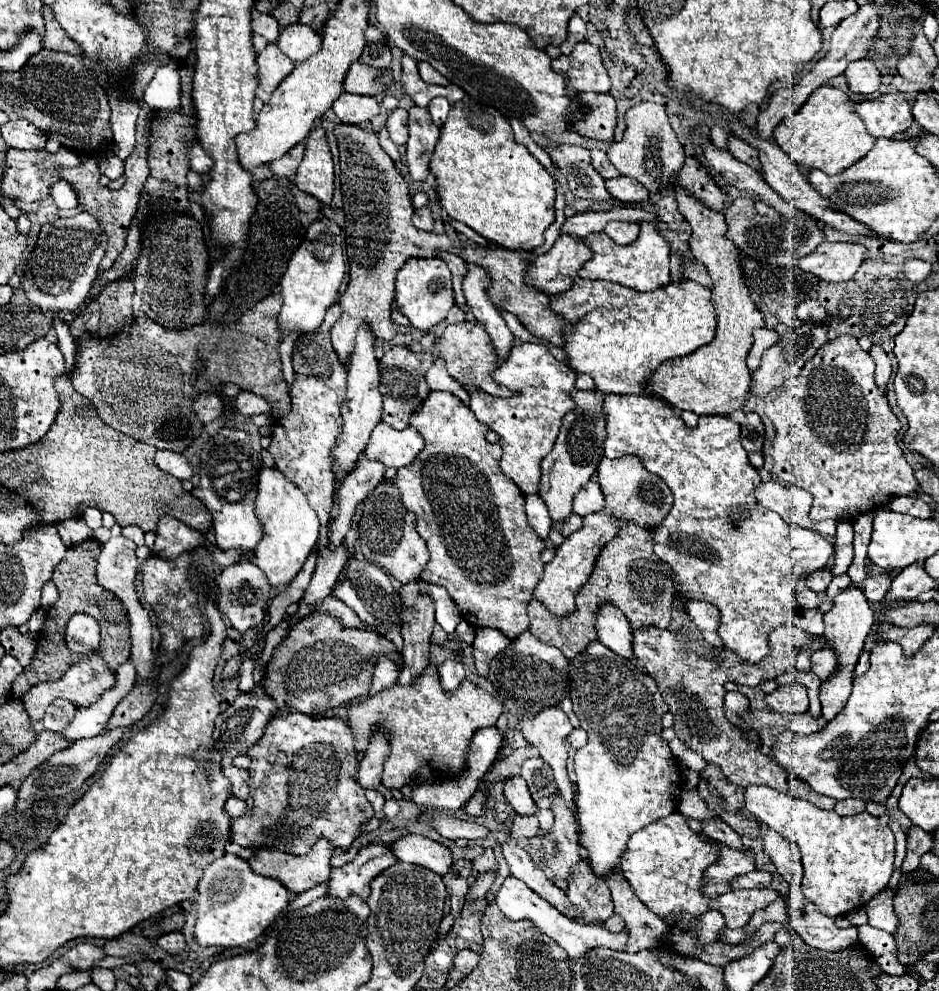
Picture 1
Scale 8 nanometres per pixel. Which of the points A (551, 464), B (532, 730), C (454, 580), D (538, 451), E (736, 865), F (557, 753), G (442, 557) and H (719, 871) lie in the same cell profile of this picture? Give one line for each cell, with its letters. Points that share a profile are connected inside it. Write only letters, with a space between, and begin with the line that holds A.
A
B F
C G
D
E H

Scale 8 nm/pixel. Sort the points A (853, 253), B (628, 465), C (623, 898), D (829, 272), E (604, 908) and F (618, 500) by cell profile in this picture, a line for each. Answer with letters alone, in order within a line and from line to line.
A D
B F
C
E

